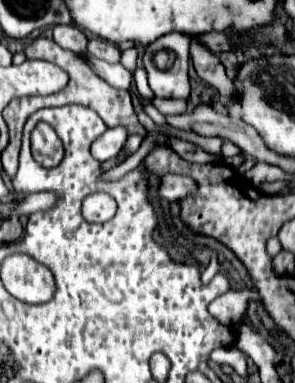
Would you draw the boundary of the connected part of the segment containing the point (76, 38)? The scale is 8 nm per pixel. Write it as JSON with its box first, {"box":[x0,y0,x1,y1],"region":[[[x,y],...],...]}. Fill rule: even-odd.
{"box":[52,25,88,53],"region":[[[55,25],[52,29],[53,39],[64,49],[70,49],[74,53],[84,53],[88,39],[86,35],[74,27],[74,25]]]}

